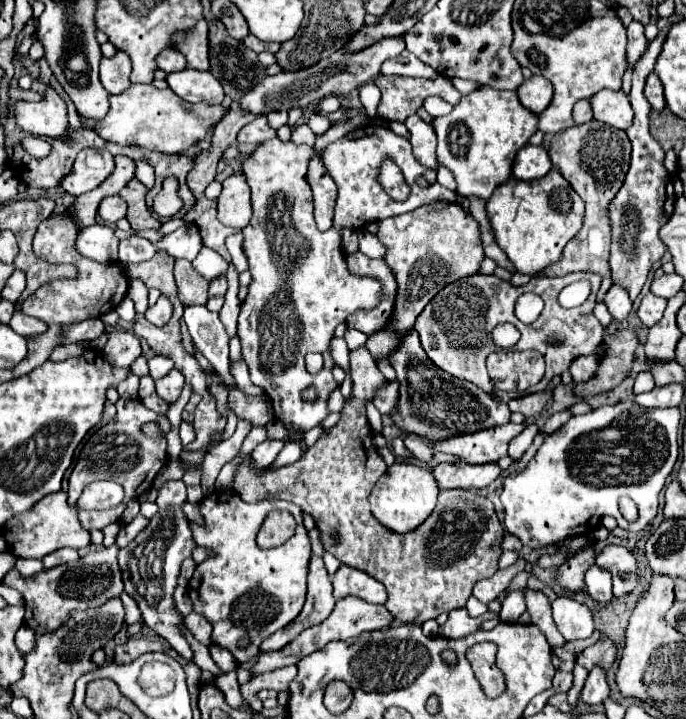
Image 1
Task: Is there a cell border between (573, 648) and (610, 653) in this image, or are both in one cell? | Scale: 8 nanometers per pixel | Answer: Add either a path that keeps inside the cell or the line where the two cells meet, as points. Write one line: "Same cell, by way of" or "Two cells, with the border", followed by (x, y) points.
Two cells, with the border (575, 661), (576, 657), (584, 649), (591, 647), (595, 642), (601, 640), (601, 636)

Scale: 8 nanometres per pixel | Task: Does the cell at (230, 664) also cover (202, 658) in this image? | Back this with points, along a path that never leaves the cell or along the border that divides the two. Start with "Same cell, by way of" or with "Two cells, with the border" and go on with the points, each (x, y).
Two cells, with the border (208, 646), (213, 661), (215, 661), (215, 663), (220, 667), (220, 669), (222, 669), (222, 671), (225, 672), (225, 674)

